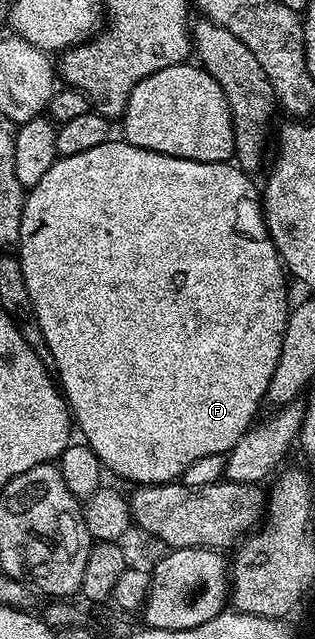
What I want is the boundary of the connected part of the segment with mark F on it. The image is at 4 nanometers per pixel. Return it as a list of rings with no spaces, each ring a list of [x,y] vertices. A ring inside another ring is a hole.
[[[110,140],[99,144],[99,148],[90,148],[87,152],[79,152],[79,156],[58,157],[56,164],[26,193],[25,207],[21,217],[21,237],[19,239],[19,257],[21,259],[21,271],[23,280],[27,280],[27,292],[31,292],[31,304],[35,308],[35,316],[39,320],[39,328],[43,328],[43,336],[46,338],[47,348],[53,357],[52,369],[55,371],[56,381],[59,389],[65,395],[66,403],[71,411],[72,421],[81,429],[84,441],[99,456],[102,467],[113,474],[118,474],[121,478],[126,478],[132,484],[143,486],[157,486],[160,482],[176,482],[180,479],[182,472],[199,456],[211,456],[212,454],[225,454],[230,451],[238,440],[245,434],[245,431],[254,425],[253,417],[257,414],[261,402],[266,401],[265,393],[271,384],[271,376],[275,376],[275,364],[279,364],[279,352],[283,348],[283,332],[289,319],[291,301],[289,294],[285,291],[285,278],[287,271],[281,261],[275,244],[269,238],[269,229],[265,226],[265,212],[262,206],[263,198],[259,193],[259,186],[252,182],[250,175],[242,170],[240,166],[232,161],[227,162],[200,162],[199,160],[187,160],[186,158],[176,158],[167,156],[159,152],[144,150],[138,146],[133,146],[124,140]]]

